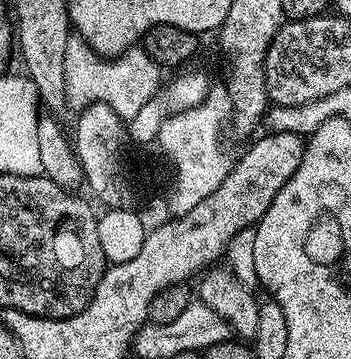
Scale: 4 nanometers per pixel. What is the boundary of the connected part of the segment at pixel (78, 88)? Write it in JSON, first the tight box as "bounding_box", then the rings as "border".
{"bounding_box":[65,32,159,120],"border":[[[74,32],[65,44],[65,96],[68,107],[75,112],[100,102],[109,104],[119,118],[130,120],[141,112],[141,108],[145,108],[145,104],[149,104],[154,94],[159,93],[159,73],[159,63],[154,62],[142,48],[132,48],[114,56],[100,56],[96,50],[89,48],[81,35]]]}

